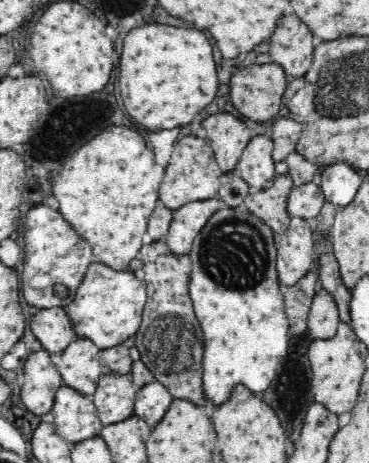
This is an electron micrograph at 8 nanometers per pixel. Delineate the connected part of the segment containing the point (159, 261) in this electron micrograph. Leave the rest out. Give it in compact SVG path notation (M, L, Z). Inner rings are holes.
M163 241L143 245L138 257L143 266L135 274L147 285L148 295L143 323L135 335L135 347L140 352L140 360L174 398L204 406L207 403L202 388L205 338L194 314L188 291L192 271L191 258L188 253L174 254Z

